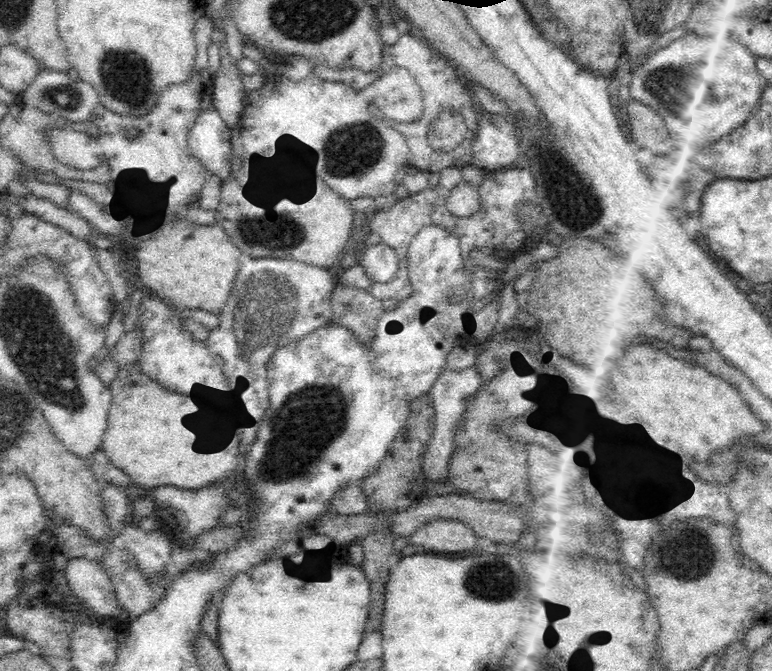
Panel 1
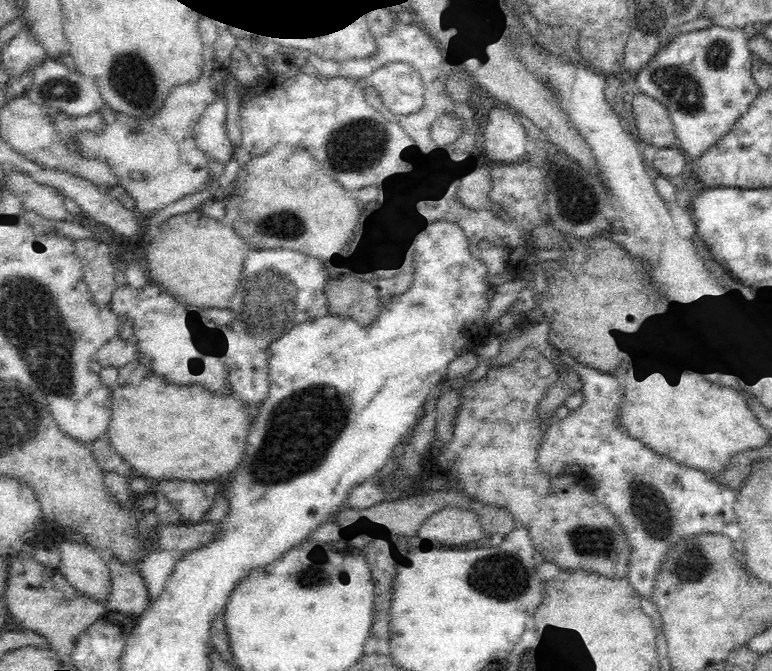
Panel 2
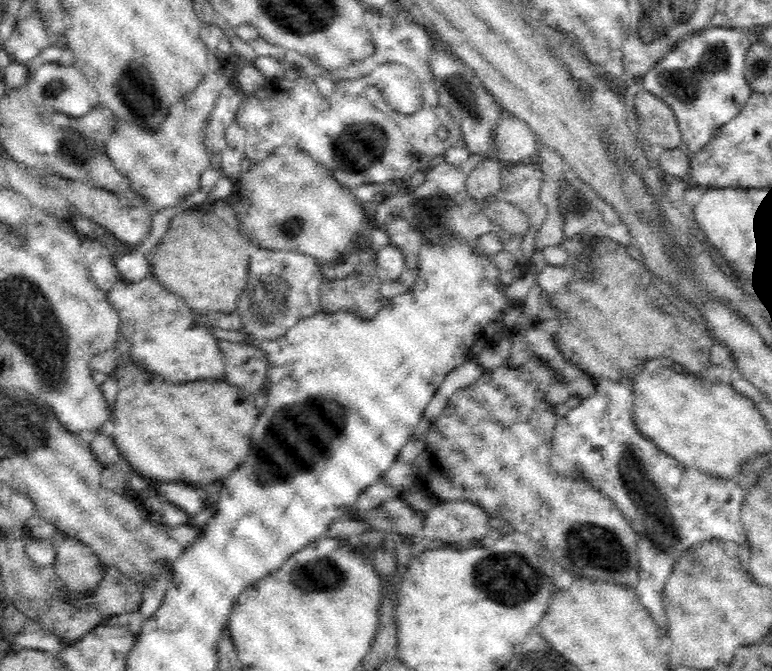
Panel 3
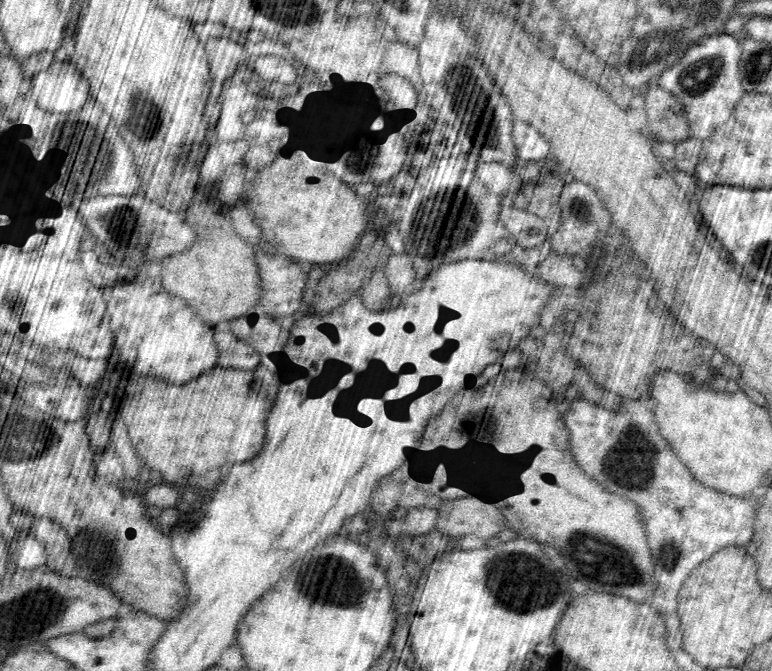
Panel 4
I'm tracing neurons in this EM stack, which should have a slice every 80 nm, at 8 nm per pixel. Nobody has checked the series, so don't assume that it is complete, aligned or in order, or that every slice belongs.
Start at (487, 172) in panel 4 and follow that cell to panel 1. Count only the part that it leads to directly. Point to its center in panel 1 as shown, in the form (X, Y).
(465, 200)

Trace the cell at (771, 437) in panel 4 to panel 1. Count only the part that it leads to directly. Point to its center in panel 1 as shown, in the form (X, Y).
(680, 409)

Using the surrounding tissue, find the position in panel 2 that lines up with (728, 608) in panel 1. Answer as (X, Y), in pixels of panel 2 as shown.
(726, 615)

